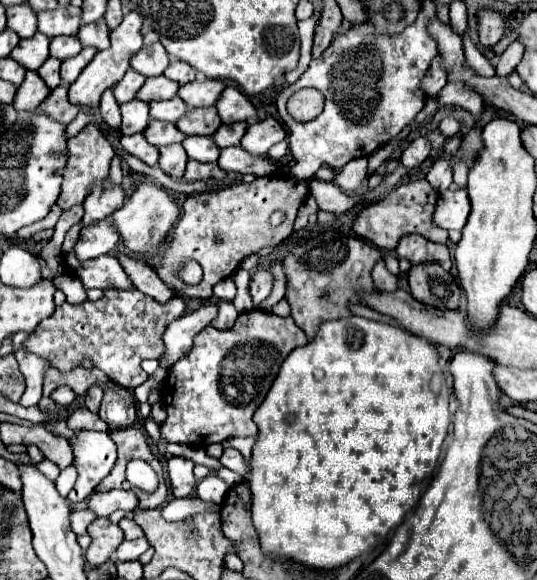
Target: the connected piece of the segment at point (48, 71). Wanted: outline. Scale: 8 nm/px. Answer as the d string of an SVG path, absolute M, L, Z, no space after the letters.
M48 58L40 68L38 68L38 74L40 74L40 78L44 78L44 82L50 86L50 88L56 88L60 82L62 82L62 78L60 78L60 60L58 58Z

